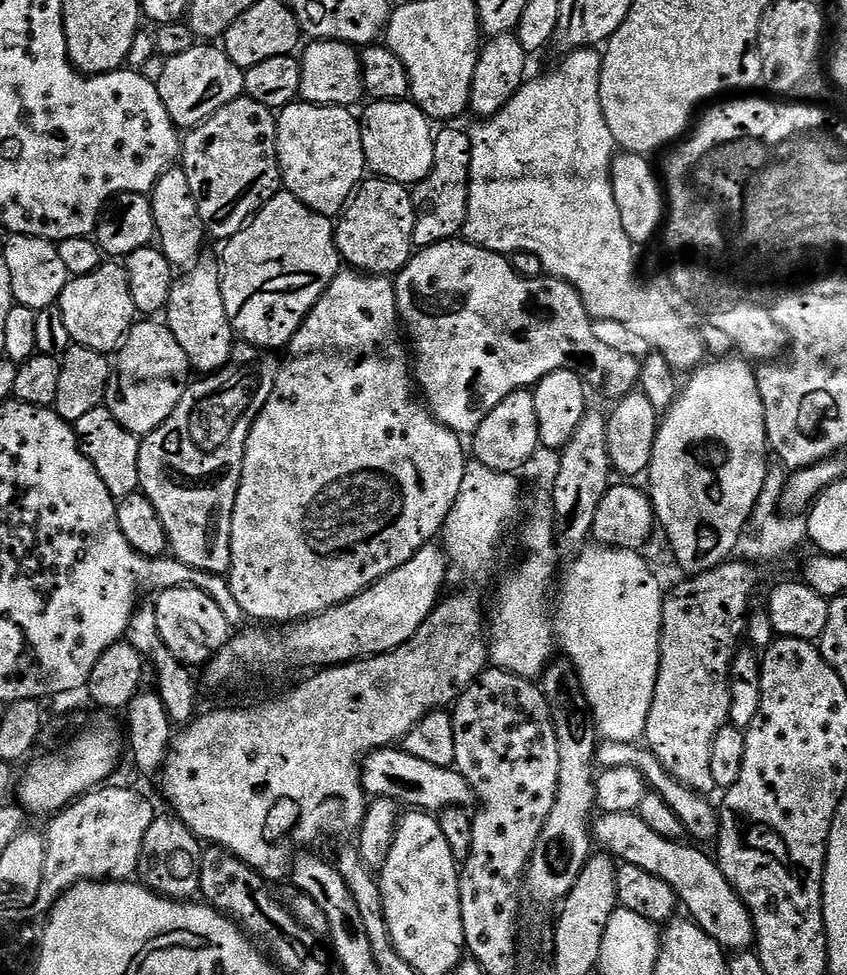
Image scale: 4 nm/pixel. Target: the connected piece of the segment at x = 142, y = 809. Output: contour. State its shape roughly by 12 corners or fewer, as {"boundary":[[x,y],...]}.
{"boundary":[[132,788],[87,792],[47,821],[53,897],[131,881],[158,810]]}

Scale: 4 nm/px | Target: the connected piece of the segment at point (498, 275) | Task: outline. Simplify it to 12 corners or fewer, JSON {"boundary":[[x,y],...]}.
{"boundary":[[463,238],[395,277],[414,380],[478,426],[575,369],[621,400],[641,361],[564,280]]}

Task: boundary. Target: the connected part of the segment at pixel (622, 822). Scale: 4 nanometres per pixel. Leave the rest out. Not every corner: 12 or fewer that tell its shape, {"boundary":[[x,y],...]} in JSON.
{"boundary":[[603,813],[594,840],[674,890],[692,923],[734,953],[752,915],[709,853]]}

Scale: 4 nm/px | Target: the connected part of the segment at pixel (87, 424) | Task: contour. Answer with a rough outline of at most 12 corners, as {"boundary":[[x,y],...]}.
{"boundary":[[106,406],[75,420],[80,453],[115,501],[140,491],[141,437]]}

